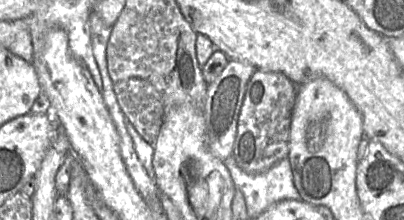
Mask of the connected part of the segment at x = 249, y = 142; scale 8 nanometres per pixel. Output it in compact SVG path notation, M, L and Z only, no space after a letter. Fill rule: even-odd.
M256 70L248 81L240 109L233 156L248 174L268 171L288 157L292 111L297 97L296 84L279 72Z

